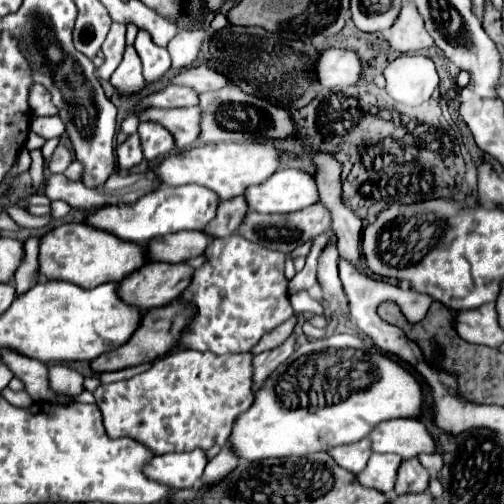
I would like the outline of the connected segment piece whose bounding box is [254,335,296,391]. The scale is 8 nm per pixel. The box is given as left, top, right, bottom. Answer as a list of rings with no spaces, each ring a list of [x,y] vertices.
[[[290,335],[282,345],[278,345],[276,349],[270,349],[270,351],[264,351],[264,353],[258,353],[254,357],[254,391],[264,383],[264,379],[280,365],[284,363],[292,351],[296,347],[296,335]]]

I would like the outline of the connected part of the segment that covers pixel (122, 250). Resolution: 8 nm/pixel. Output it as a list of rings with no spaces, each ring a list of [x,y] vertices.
[[[64,223],[40,237],[38,273],[48,281],[68,281],[90,289],[102,283],[118,283],[122,277],[146,263],[144,247],[116,239],[112,233],[88,227],[84,223]]]

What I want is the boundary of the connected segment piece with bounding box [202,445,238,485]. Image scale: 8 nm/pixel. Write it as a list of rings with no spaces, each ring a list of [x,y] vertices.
[[[228,445],[212,459],[208,461],[204,475],[202,475],[202,485],[212,485],[216,481],[220,481],[222,477],[226,477],[234,467],[238,465],[238,457],[228,449]]]

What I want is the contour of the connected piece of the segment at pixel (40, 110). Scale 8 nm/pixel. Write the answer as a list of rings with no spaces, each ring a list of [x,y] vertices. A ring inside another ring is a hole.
[[[34,85],[32,93],[30,93],[30,107],[34,111],[34,115],[42,117],[42,115],[58,115],[56,107],[52,105],[50,93],[44,85]]]

